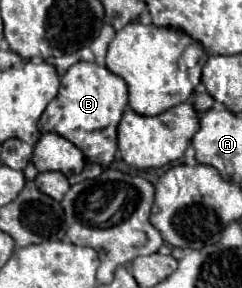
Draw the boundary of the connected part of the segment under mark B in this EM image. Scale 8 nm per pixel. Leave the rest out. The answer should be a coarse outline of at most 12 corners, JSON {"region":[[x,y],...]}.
{"region":[[80,61],[60,79],[40,133],[108,167],[128,85]]}

